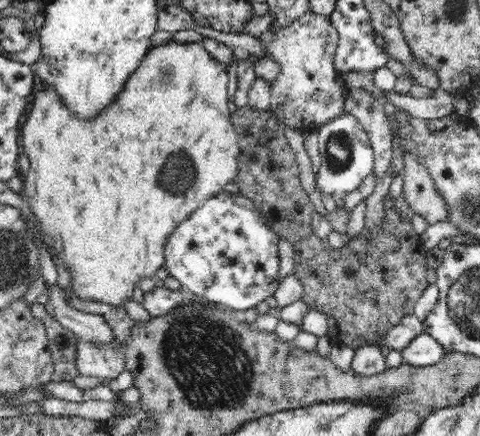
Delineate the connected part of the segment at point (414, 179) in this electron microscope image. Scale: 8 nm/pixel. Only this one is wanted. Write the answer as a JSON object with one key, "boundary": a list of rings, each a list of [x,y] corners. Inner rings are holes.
{"boundary":[[[413,154],[410,155],[410,165],[404,168],[402,191],[416,218],[421,217],[422,222],[428,224],[445,221],[449,208],[434,187],[429,172],[422,167],[421,162]]]}

